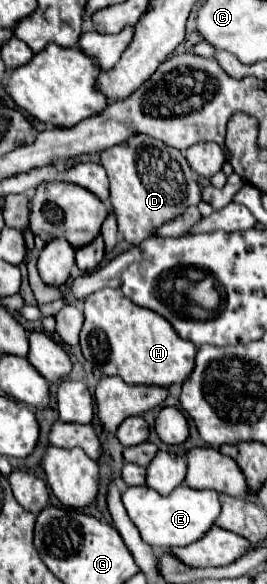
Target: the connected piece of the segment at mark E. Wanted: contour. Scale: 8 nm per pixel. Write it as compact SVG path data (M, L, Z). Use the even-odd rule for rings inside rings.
M130 486L122 494L122 502L134 526L140 530L140 536L152 548L174 548L188 546L200 540L220 516L220 494L214 490L194 490L188 486L178 486L172 494L160 496L148 486Z

